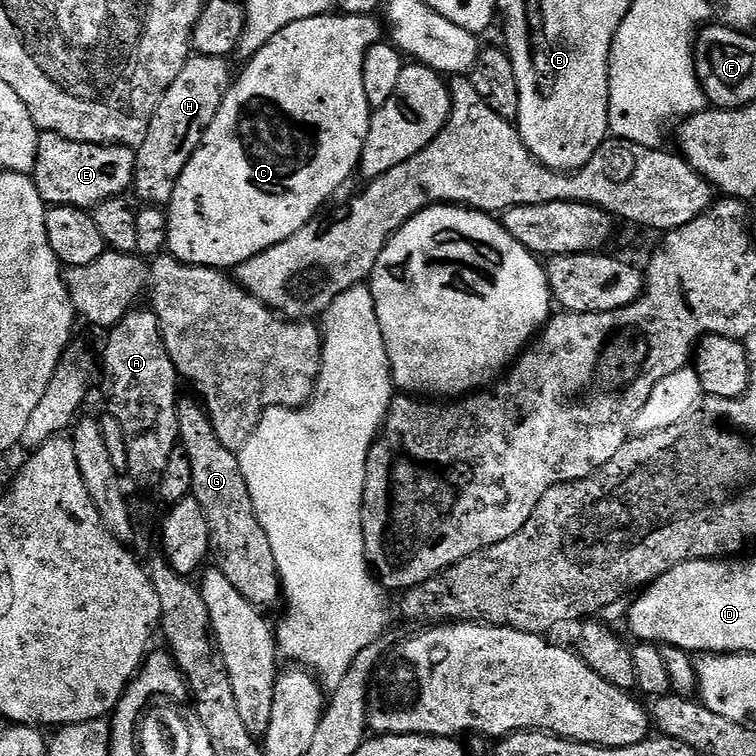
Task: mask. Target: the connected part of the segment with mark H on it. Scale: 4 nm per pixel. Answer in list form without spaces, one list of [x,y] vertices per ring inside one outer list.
[[[189,55],[186,66],[182,66],[178,78],[170,82],[166,94],[150,118],[148,133],[144,141],[135,149],[136,169],[132,179],[132,188],[144,206],[167,206],[174,198],[174,186],[186,170],[186,162],[198,150],[210,122],[218,114],[229,88],[234,83],[234,68],[222,56]]]

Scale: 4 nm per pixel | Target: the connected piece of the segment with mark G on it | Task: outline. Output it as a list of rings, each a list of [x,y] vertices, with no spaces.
[[[181,399],[177,405],[179,447],[190,454],[190,470],[194,473],[192,496],[206,514],[208,528],[212,532],[211,547],[215,555],[216,552],[220,555],[218,567],[237,587],[242,598],[258,609],[269,610],[282,600],[280,571],[278,562],[274,562],[270,538],[266,538],[266,530],[262,530],[262,522],[258,522],[239,455],[226,450],[226,446],[218,442],[218,434],[214,434],[214,426],[201,401],[191,399]]]

